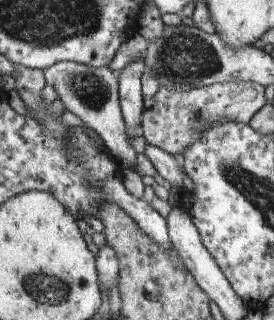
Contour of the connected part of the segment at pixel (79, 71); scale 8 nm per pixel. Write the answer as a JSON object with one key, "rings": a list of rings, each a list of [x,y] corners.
{"rings":[[[58,61],[52,67],[43,69],[46,85],[52,86],[63,103],[65,110],[78,116],[88,128],[92,128],[110,154],[118,160],[123,169],[136,166],[137,153],[127,138],[127,126],[119,103],[119,79],[109,67],[93,68],[72,61]]]}

